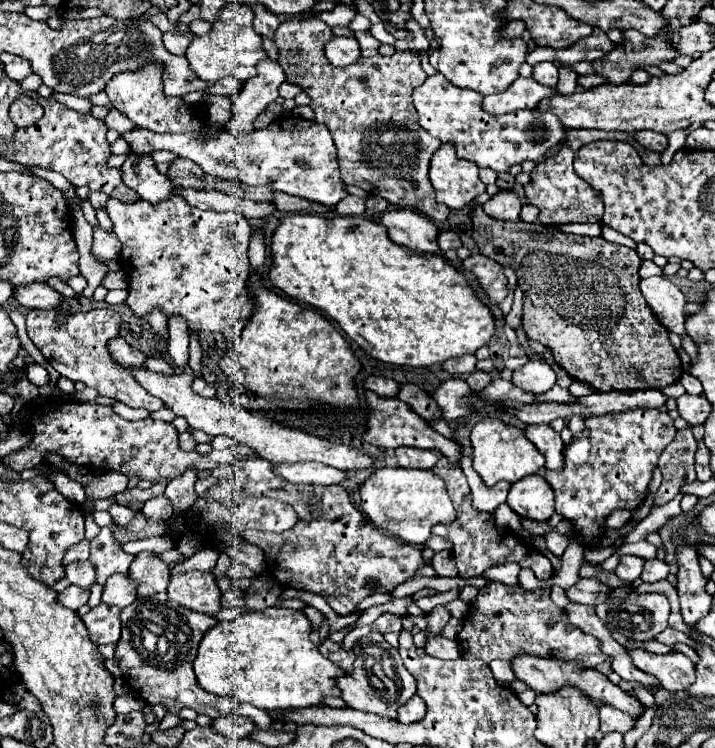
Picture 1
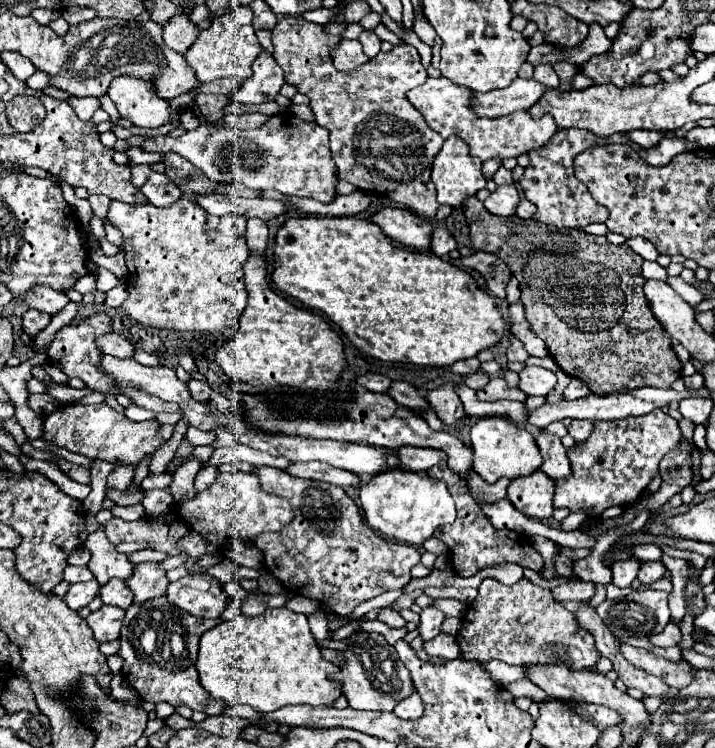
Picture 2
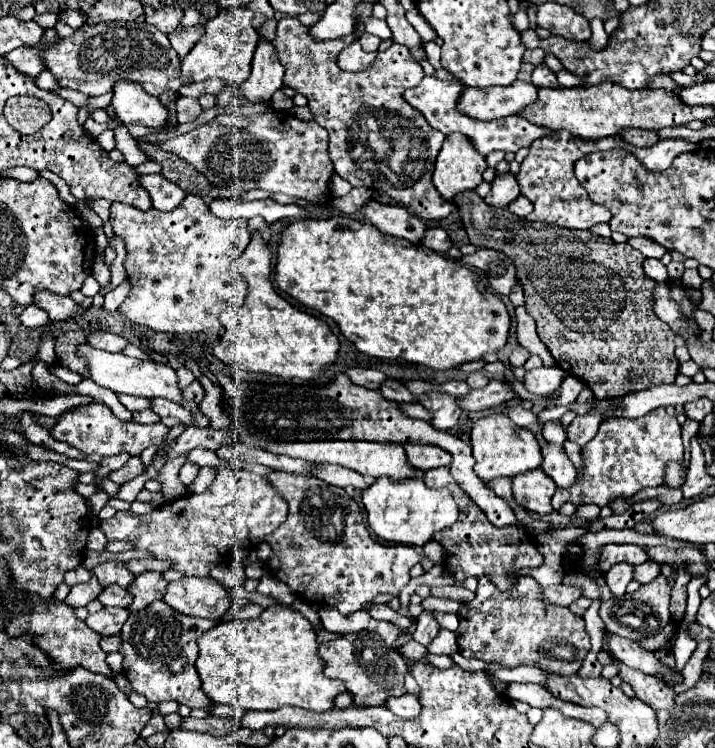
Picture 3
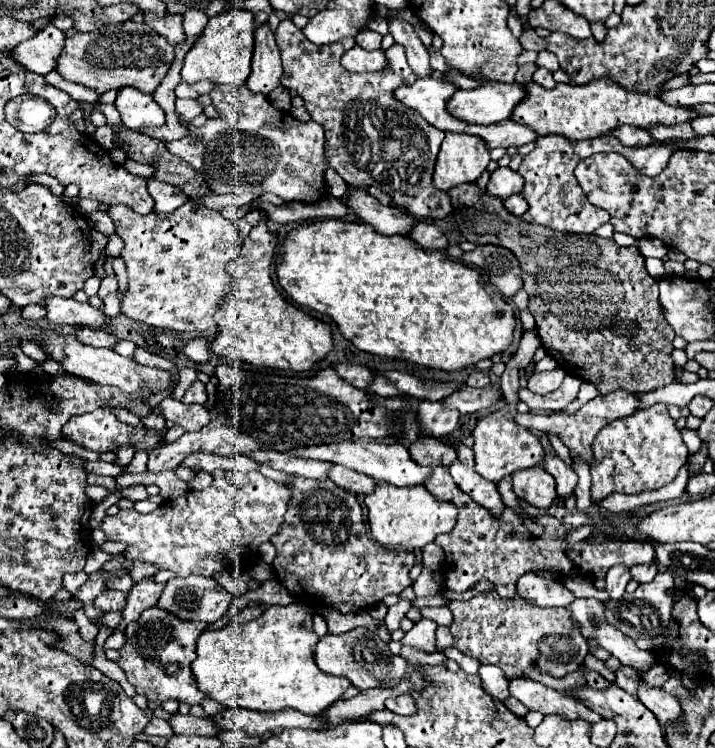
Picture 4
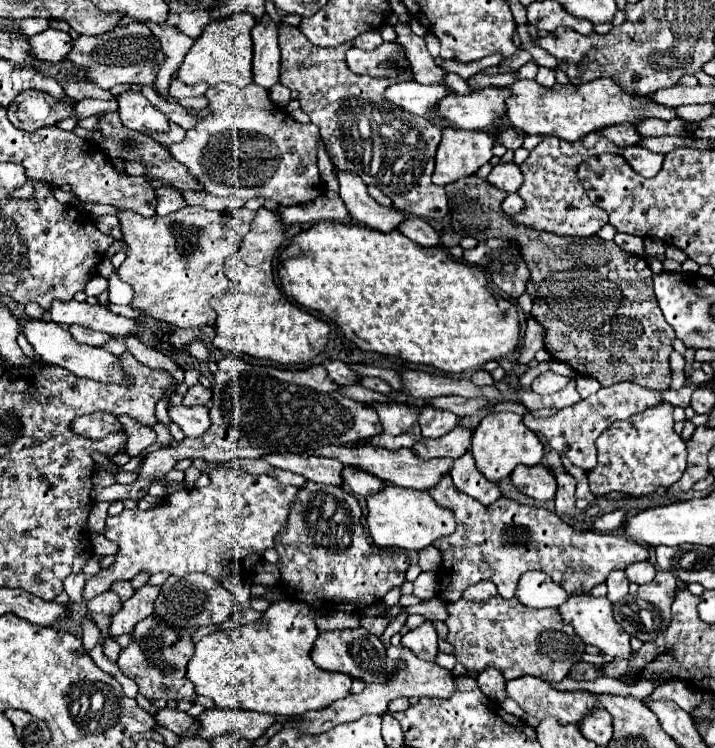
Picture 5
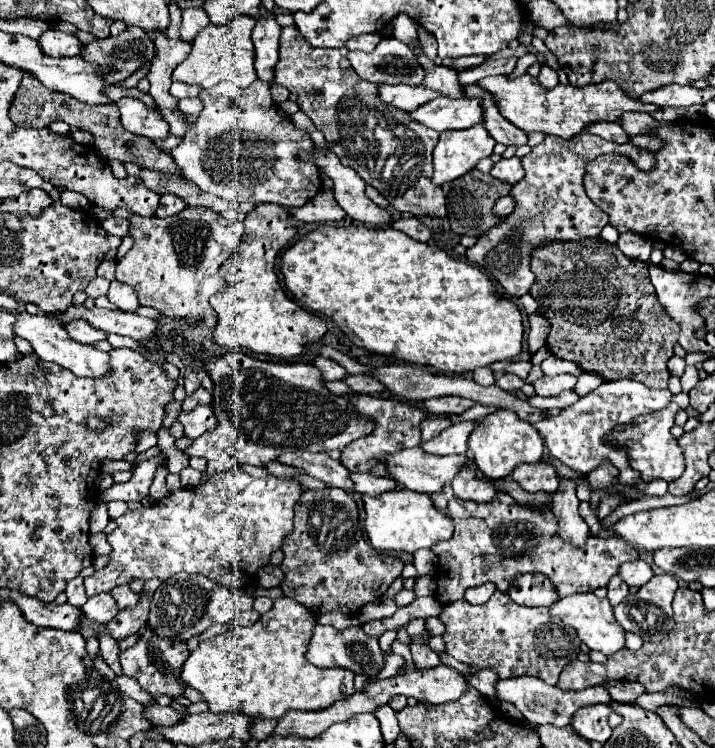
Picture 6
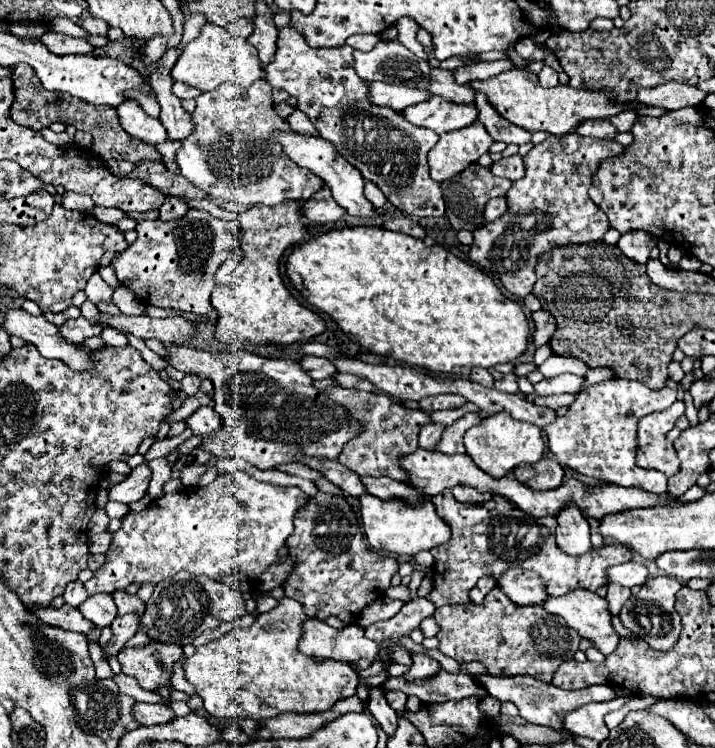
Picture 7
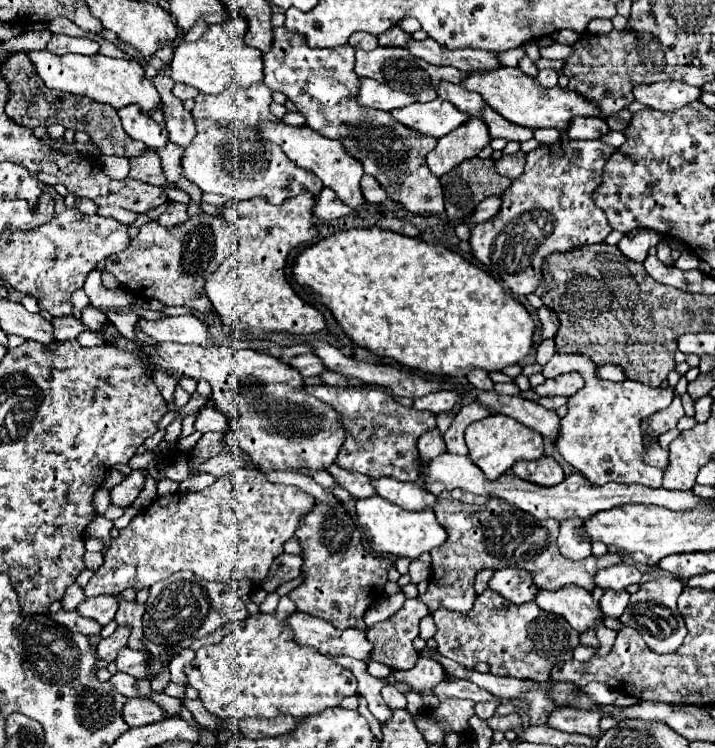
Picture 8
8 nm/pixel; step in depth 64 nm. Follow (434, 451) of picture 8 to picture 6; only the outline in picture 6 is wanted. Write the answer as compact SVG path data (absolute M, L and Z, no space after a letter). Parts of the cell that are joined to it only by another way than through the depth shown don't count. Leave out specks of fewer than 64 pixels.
M428 416L420 428L422 428L422 442L428 442L432 438L436 438L442 430L446 430L450 426L450 420L446 416Z

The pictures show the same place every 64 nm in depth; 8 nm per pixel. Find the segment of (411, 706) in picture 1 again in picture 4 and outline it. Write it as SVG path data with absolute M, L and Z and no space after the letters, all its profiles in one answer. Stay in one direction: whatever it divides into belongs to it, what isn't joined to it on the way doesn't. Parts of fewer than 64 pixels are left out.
M398 696L398 698L388 698L386 700L386 708L390 712L396 712L396 714L404 714L404 716L410 716L416 712L416 702L412 700L412 696Z

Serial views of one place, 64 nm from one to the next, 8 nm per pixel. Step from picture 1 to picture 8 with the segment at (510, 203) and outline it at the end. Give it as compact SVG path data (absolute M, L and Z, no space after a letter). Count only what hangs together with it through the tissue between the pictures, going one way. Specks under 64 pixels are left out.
M514 152L514 154L504 154L498 162L496 162L496 170L502 176L508 176L510 180L518 178L524 172L524 152Z

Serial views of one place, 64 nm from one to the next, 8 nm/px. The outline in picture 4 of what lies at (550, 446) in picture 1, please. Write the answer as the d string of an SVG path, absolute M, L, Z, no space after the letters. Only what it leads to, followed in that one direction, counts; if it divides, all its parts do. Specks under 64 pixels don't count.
M556 452L552 454L546 454L546 464L544 464L544 470L550 472L554 478L556 478L556 492L558 492L558 504L564 506L564 502L574 494L574 488L578 484L578 476L572 468L568 468L558 456Z

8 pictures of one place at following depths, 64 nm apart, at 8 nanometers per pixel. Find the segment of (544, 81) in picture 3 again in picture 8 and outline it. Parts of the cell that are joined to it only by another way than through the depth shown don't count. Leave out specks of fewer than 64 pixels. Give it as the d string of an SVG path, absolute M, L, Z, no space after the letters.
M540 70L536 78L538 78L540 86L544 86L544 88L552 88L558 84L558 74L554 70Z

